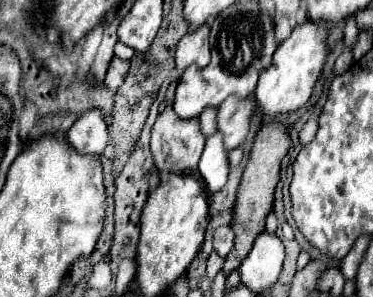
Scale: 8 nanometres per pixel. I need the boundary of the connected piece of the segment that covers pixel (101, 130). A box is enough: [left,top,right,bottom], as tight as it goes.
[66,109,108,155]

